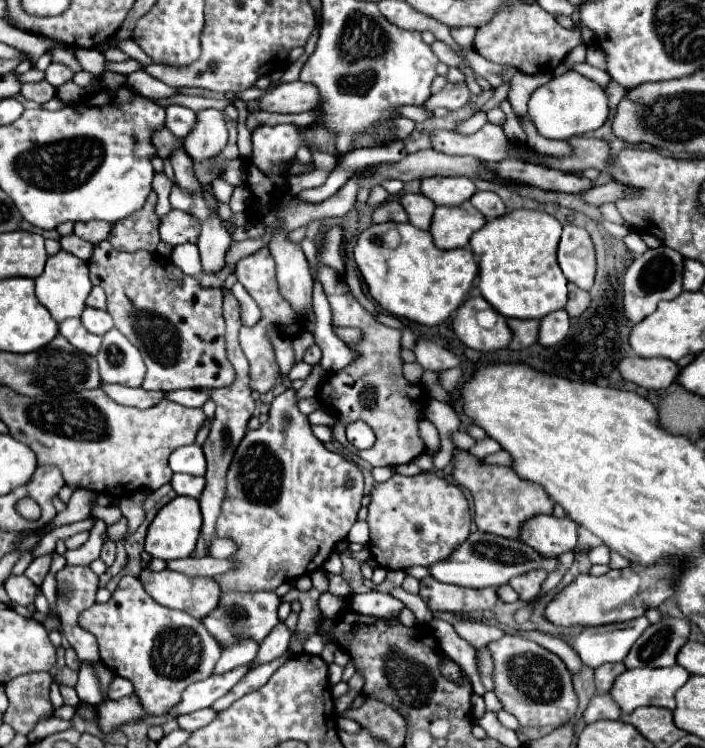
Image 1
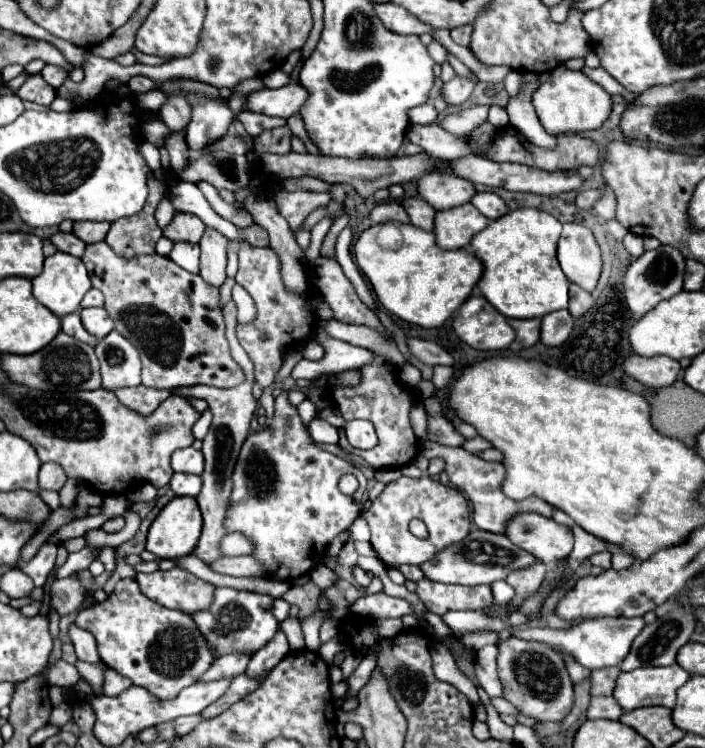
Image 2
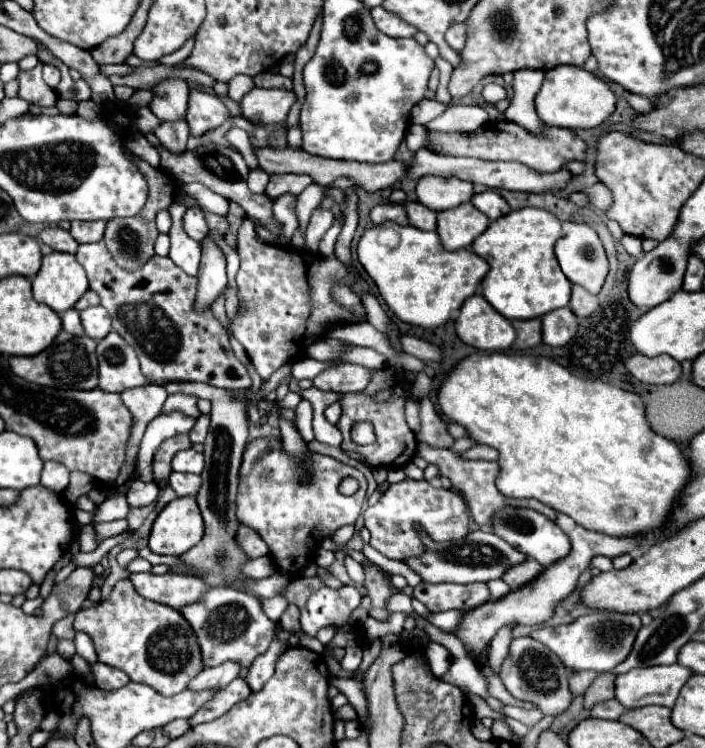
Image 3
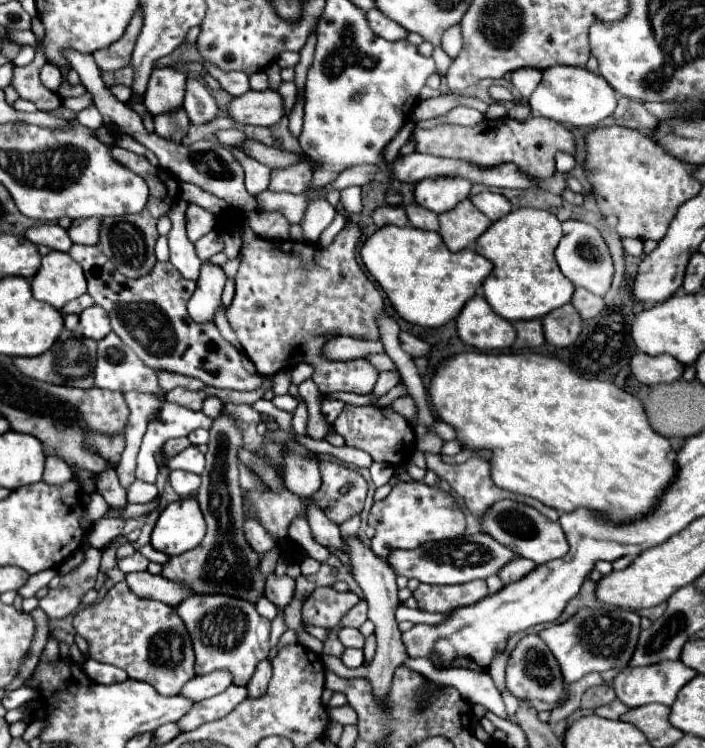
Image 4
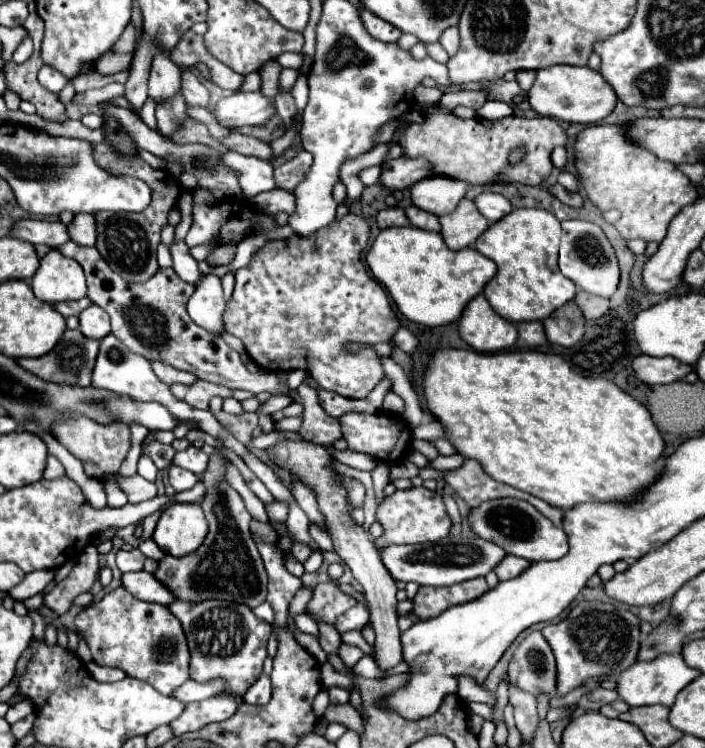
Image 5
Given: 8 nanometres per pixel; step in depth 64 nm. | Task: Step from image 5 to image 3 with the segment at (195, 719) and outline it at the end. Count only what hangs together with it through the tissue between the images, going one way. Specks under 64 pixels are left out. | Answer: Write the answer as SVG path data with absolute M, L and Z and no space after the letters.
M236 678L232 680L232 684L228 684L224 690L220 690L212 700L208 700L208 704L204 704L204 708L200 708L196 712L196 716L190 716L190 728L198 726L200 722L210 722L220 718L222 714L226 714L234 704L238 704L240 700L246 700L250 696L250 688L246 684L246 680Z

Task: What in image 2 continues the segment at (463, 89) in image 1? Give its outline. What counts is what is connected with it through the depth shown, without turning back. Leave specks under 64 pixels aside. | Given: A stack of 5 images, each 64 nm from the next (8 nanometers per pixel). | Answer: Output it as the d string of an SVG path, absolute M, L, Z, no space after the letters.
M454 76L450 82L446 82L446 86L442 88L442 94L448 104L460 106L472 94L474 86L476 86L474 80L468 80L464 76Z

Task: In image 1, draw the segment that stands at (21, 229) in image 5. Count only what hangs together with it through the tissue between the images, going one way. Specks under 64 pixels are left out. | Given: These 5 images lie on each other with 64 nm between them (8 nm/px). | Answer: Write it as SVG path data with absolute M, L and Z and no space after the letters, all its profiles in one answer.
M72 234L72 236L62 236L58 242L60 242L62 250L78 256L80 260L88 260L88 258L92 256L92 248L94 248L94 246L92 246L90 242L86 242L86 240L74 236L74 234Z

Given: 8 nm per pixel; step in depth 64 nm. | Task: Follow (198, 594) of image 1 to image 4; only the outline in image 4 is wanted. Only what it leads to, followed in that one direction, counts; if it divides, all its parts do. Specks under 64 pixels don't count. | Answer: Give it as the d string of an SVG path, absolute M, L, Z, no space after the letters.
M150 572L126 574L126 584L136 596L158 600L172 608L180 604L180 600L192 596L192 590L188 586L174 580L166 580L164 576L154 576Z

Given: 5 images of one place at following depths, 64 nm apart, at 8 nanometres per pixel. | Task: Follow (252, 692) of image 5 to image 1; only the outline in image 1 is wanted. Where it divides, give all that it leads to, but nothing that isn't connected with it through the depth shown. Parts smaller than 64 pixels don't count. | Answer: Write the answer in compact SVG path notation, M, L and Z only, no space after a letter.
M280 622L260 644L260 652L256 654L256 660L252 662L252 668L262 666L266 662L272 662L280 656L284 656L284 652L288 652L288 640L290 640L290 632L284 626L284 622Z

